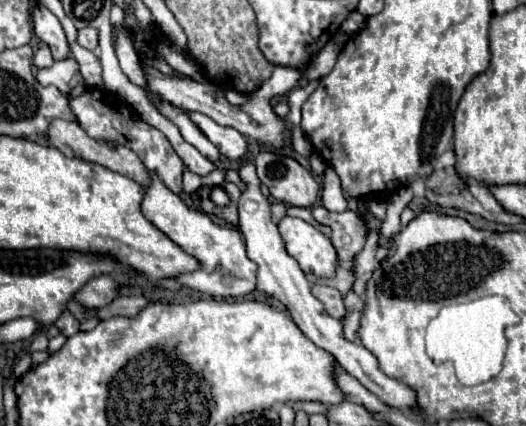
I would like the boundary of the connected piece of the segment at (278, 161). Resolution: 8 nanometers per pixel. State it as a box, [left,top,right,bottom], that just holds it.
[254,151,320,207]

